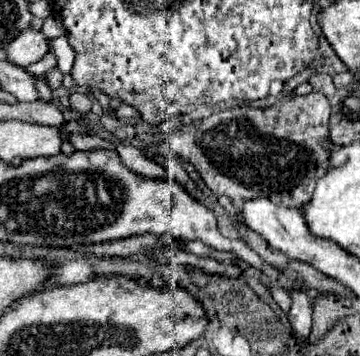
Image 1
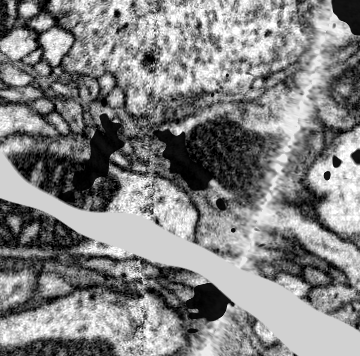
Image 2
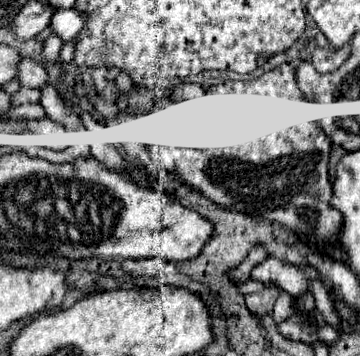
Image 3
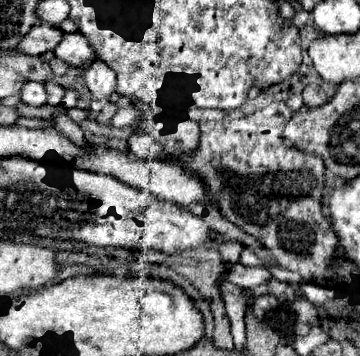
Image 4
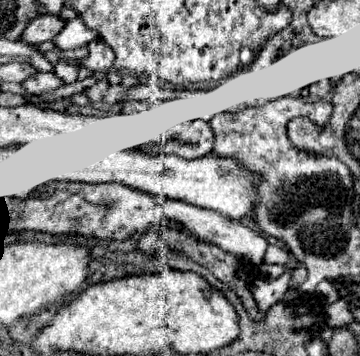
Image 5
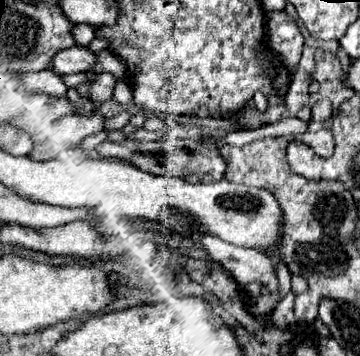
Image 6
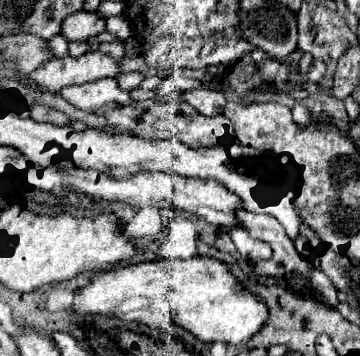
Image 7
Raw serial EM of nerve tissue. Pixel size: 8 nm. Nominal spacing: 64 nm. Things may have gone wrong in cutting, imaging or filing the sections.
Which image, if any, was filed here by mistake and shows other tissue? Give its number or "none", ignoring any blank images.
none

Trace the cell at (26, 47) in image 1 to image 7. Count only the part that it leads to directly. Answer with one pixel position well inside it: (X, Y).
(85, 25)

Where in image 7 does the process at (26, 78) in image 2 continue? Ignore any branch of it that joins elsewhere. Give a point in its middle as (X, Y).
(92, 96)

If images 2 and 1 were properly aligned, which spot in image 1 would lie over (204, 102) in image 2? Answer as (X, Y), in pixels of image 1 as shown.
(221, 107)

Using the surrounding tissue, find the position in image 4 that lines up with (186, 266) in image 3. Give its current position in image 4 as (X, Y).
(168, 263)

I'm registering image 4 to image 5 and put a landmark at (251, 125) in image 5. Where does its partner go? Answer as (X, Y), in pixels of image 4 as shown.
(240, 134)

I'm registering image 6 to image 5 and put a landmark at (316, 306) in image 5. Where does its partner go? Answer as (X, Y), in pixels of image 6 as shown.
(309, 336)

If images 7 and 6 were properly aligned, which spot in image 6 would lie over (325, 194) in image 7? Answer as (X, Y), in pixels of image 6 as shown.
(318, 236)

